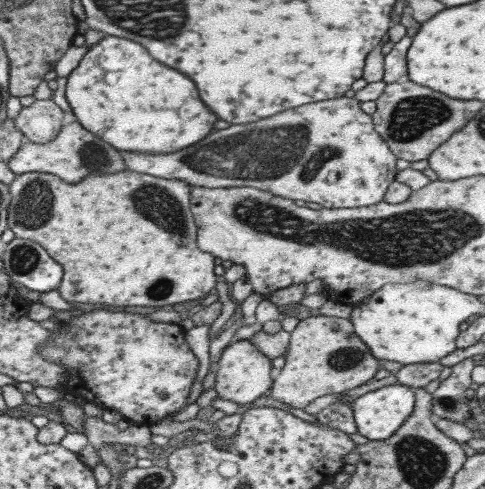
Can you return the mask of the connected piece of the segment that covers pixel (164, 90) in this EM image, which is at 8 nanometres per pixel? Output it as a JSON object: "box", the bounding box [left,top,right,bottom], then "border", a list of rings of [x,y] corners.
{"box":[65,35,216,153],"border":[[[104,35],[67,77],[65,99],[76,122],[118,151],[172,153],[194,145],[214,130],[216,115],[206,113],[194,83],[156,63],[144,47],[128,39]]]}

